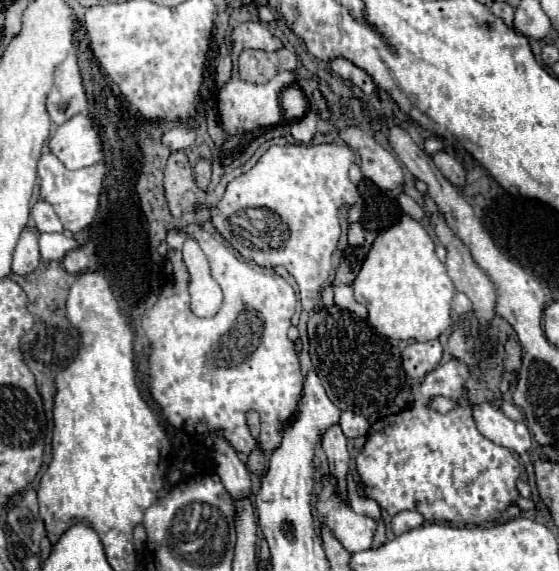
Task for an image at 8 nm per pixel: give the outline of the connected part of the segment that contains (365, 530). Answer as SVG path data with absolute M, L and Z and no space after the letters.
M336 478L322 480L322 492L316 500L316 516L320 526L326 526L348 552L368 550L376 522L370 516L356 514L346 500L340 498Z

